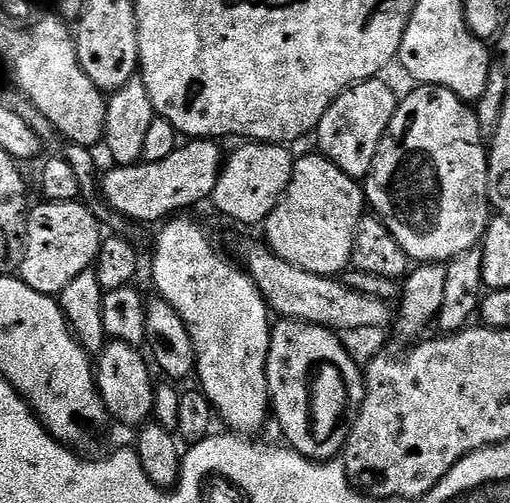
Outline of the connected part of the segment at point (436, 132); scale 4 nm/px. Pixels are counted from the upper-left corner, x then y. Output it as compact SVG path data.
M423 84L415 87L413 94L408 94L399 99L394 116L386 128L384 138L380 142L378 152L374 156L372 170L368 173L362 189L367 205L371 213L377 215L384 221L386 228L390 228L390 236L402 244L402 252L408 254L409 259L416 264L447 264L454 256L458 256L467 250L477 249L481 245L484 233L490 221L490 203L488 201L488 150L486 149L486 134L482 129L479 120L476 118L476 111L469 103L465 102L454 92L450 92L441 86L425 86Z

